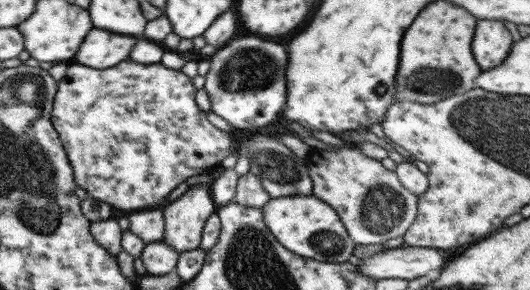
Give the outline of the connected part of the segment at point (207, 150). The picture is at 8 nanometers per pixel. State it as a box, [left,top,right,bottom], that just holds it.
[50,60,232,212]

